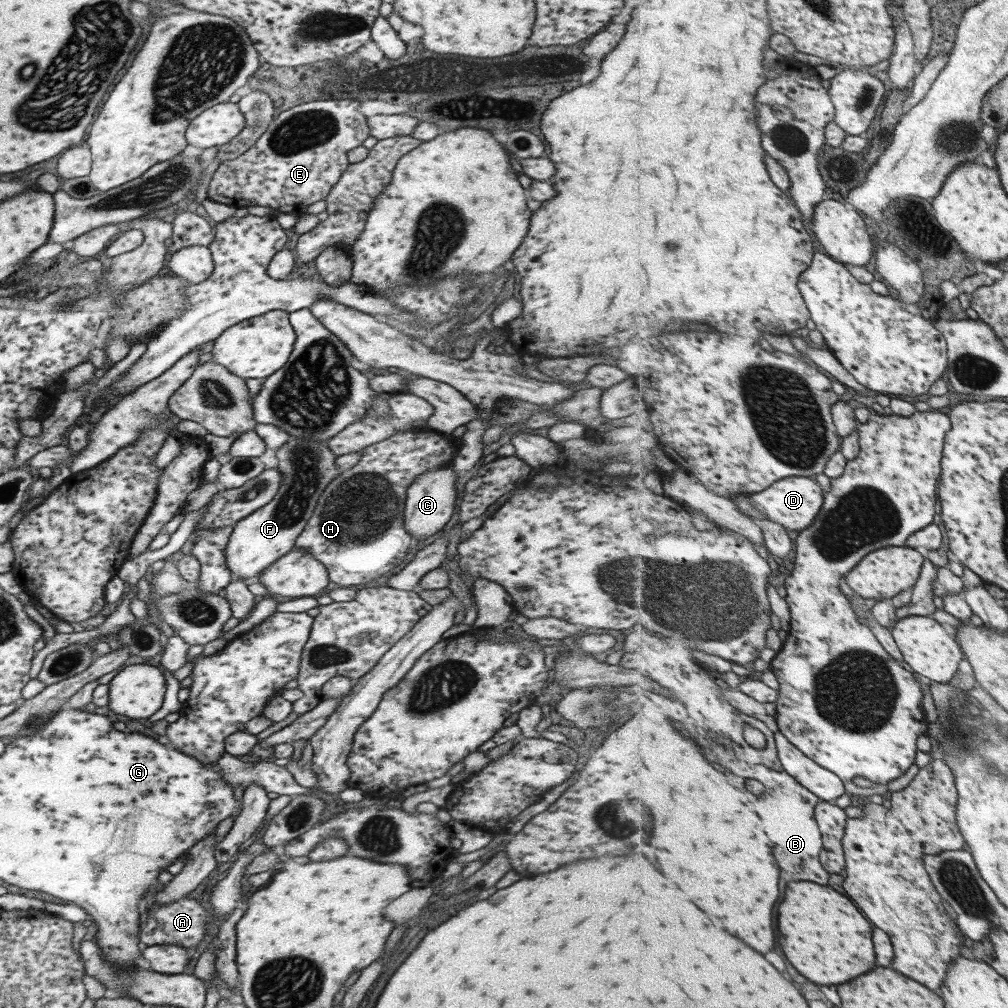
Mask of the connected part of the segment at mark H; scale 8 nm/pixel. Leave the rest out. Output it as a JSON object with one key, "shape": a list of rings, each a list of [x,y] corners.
{"shape":[[[425,428],[405,432],[395,431],[386,439],[362,448],[358,451],[359,460],[327,483],[303,530],[297,535],[293,549],[311,553],[312,558],[327,569],[328,580],[340,587],[367,584],[375,578],[389,574],[398,564],[404,562],[406,550],[413,543],[410,534],[403,528],[406,488],[416,476],[450,463],[460,443],[459,438],[453,438],[450,434],[440,435]]]}

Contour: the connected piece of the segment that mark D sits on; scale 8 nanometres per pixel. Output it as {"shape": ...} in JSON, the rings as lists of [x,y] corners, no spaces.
{"shape":[[[791,476],[772,484],[766,491],[751,494],[735,495],[735,504],[751,518],[772,520],[782,524],[788,530],[800,532],[809,528],[818,518],[825,503],[825,492],[815,478]]]}

